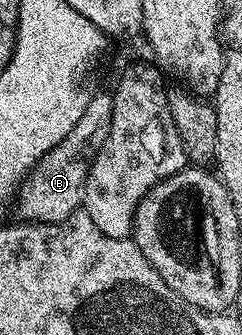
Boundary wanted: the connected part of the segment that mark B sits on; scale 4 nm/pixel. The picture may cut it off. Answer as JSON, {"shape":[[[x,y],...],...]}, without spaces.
{"shape":[[[93,94],[89,98],[86,109],[82,109],[82,117],[78,117],[78,125],[43,155],[36,162],[36,168],[24,178],[18,192],[18,207],[20,203],[21,220],[29,223],[57,223],[66,221],[75,211],[81,210],[84,202],[84,186],[86,177],[92,168],[98,149],[106,141],[110,133],[110,121],[114,117],[114,105],[111,94]]]}

